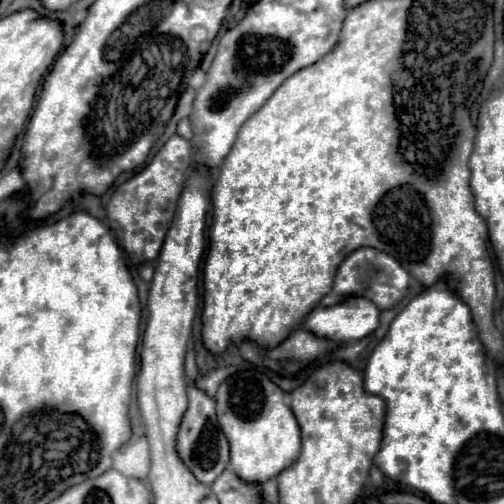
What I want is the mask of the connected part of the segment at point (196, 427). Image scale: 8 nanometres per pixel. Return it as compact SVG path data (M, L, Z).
M195 384L187 386L187 396L189 396L189 408L183 414L177 432L177 454L201 484L211 486L229 464L229 442L225 434L221 434L221 426L217 422L217 412L215 412L215 400Z

